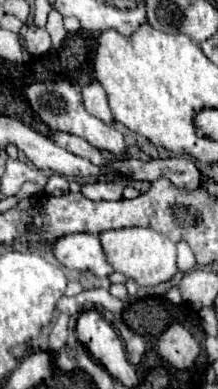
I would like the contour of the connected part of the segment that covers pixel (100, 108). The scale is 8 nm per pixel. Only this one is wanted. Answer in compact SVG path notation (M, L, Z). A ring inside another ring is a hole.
M87 84L83 88L83 104L89 114L97 116L103 122L109 122L109 124L113 122L113 114L107 104L107 94L101 88L101 84Z

